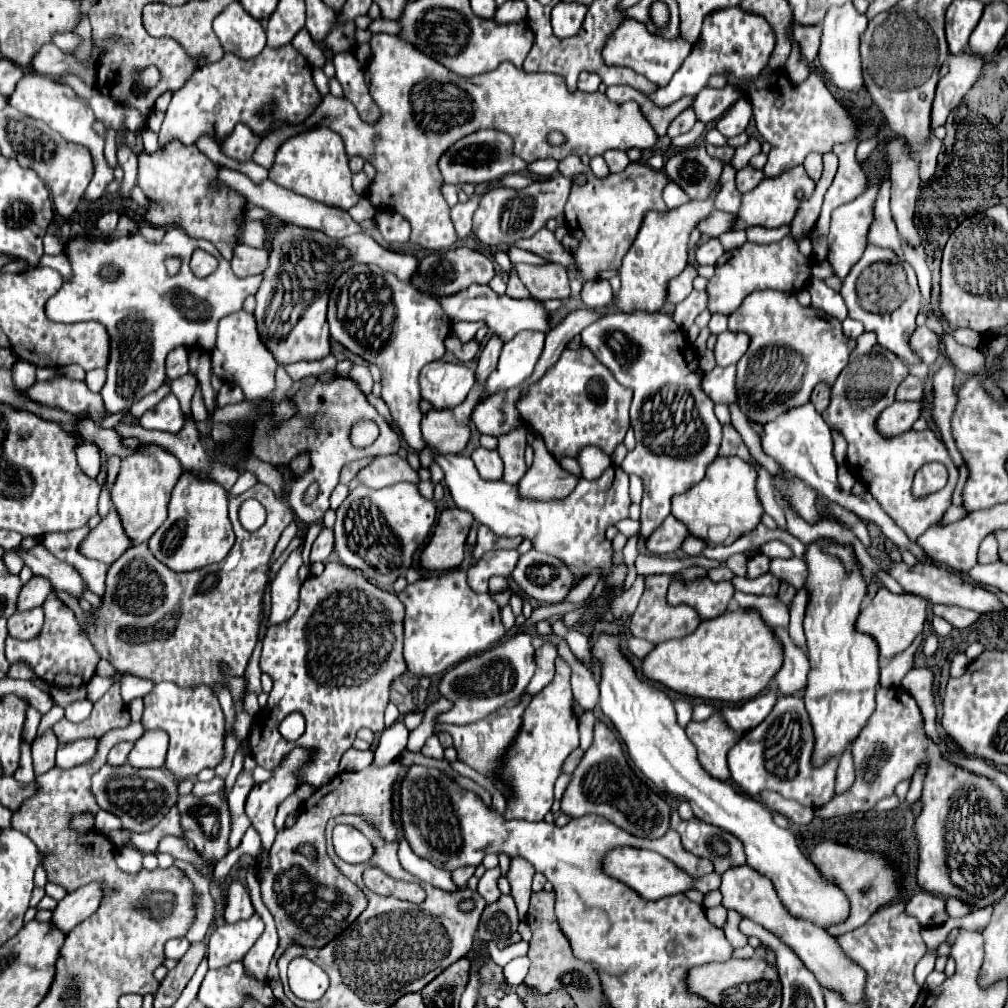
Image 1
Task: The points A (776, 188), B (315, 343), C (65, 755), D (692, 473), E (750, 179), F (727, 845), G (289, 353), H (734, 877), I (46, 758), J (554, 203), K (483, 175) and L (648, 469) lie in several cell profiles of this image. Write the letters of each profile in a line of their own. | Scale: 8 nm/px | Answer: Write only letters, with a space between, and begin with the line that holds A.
A
B G
C
D L
E
F
H
I
J
K

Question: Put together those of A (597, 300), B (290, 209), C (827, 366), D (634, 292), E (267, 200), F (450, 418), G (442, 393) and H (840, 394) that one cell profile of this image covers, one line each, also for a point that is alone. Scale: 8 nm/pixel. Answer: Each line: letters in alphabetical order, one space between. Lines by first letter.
A
B E
C
D
F
G
H

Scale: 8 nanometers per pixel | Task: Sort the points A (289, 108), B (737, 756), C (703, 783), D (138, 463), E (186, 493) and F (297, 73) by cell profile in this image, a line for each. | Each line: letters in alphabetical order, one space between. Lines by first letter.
A F
B
C
D
E

